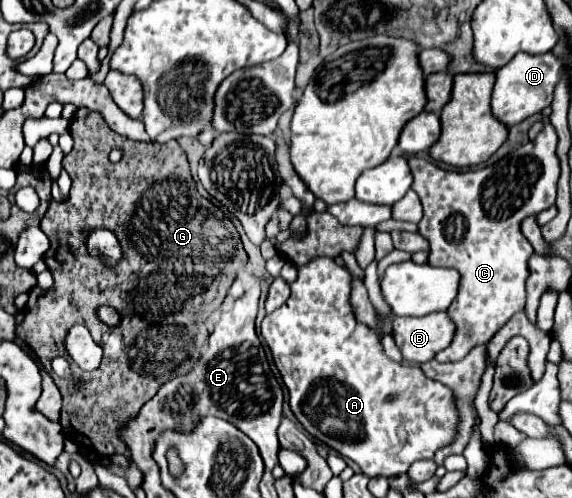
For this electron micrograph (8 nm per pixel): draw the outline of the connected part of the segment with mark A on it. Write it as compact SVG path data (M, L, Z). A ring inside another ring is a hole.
M313 258L309 260L307 264L299 266L297 268L297 280L291 284L291 296L289 300L277 310L277 312L271 312L263 318L261 322L261 336L263 340L267 342L271 354L273 354L273 360L275 360L275 366L289 390L289 402L291 402L291 410L293 414L297 416L297 420L303 424L303 428L315 436L317 440L329 444L333 450L337 450L341 456L345 458L351 458L365 476L369 478L377 478L377 476L383 476L383 478L389 478L389 476L397 476L401 472L407 472L407 468L417 462L417 460L427 460L427 458L433 458L433 454L447 446L449 442L453 442L453 436L455 436L455 426L457 426L457 410L455 410L455 404L453 404L453 392L437 382L437 380L431 380L423 374L423 370L419 366L411 366L411 364L397 364L397 362L391 362L385 354L383 354L383 346L381 346L381 340L377 336L377 332L365 324L359 324L353 316L353 310L351 310L351 304L349 304L349 290L351 290L351 276L349 272L343 268L343 266L337 266L333 258Z

